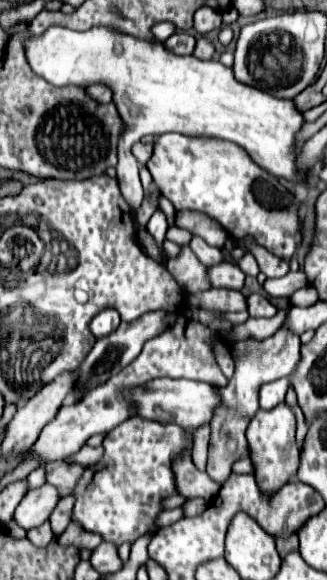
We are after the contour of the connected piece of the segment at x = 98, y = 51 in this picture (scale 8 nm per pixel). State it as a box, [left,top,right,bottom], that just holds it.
[24,26,304,210]

